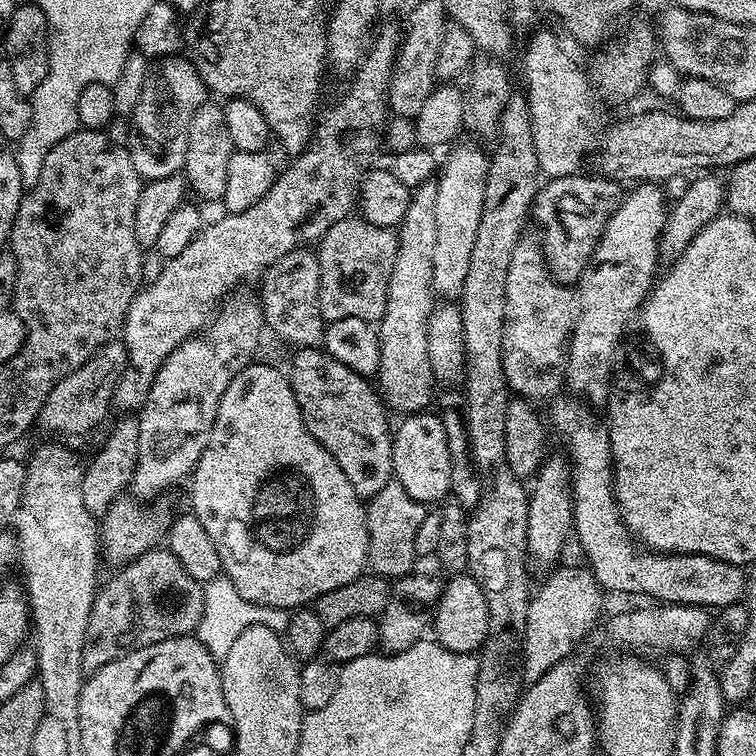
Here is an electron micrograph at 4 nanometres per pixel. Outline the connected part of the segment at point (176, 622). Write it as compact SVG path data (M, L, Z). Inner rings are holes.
M167 546L152 548L123 565L117 576L99 585L86 638L82 646L82 670L91 674L139 648L154 646L175 636L195 633L202 622L204 585L182 570Z

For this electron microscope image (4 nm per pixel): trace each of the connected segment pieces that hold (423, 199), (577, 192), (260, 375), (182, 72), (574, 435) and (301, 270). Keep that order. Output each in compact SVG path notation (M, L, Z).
M427 180L422 186L411 189L411 193L406 218L402 218L395 229L394 270L390 270L390 282L386 286L386 310L378 321L380 365L375 374L375 379L380 380L378 392L383 403L393 413L396 411L399 414L425 411L432 400L434 385L428 353L428 315L434 307L432 275L438 230L434 214L434 205L438 199L436 180Z
M577 174L574 176L554 176L551 177L537 191L532 210L530 213L533 221L544 227L544 236L539 237L540 247L544 250L544 261L548 264L548 269L552 272L552 277L560 284L575 286L580 282L580 276L588 265L593 263L596 247L606 230L606 222L618 210L622 199L621 185L615 180L609 180L606 176L593 174L593 176L584 176Z
M253 362L246 370L242 370L226 386L226 394L222 394L222 402L218 406L218 418L214 418L214 430L210 430L210 442L206 450L202 450L202 458L198 458L195 470L190 477L192 484L192 508L191 515L206 526L206 534L210 534L210 542L218 550L218 558L223 575L238 586L238 594L255 604L263 604L269 610L275 608L299 609L315 602L322 594L330 594L330 590L338 590L350 582L354 582L359 576L365 575L368 564L368 514L365 501L350 486L350 478L342 474L342 466L334 462L334 458L326 450L326 446L319 444L312 437L310 430L306 430L302 414L298 410L298 402L294 398L291 379L284 376L276 368L268 364Z
M183 55L165 56L155 65L154 71L144 84L142 98L134 106L130 117L132 123L132 144L127 145L130 162L138 170L141 181L147 182L177 175L186 162L186 146L190 134L190 122L194 114L209 99L198 70L191 60Z
M576 398L567 399L557 399L551 405L551 407L553 406L552 428L556 432L560 432L565 446L568 447L569 457L567 456L567 459L570 461L574 540L580 543L581 550L588 555L587 567L591 568L601 589L608 594L611 592L629 592L632 596L649 596L652 599L649 601L659 602L661 605L693 604L695 608L709 610L719 610L731 604L741 603L746 587L746 572L741 565L727 564L714 559L712 556L657 554L655 551L645 550L634 543L632 533L629 532L624 521L620 518L620 509L616 506L616 494L612 491L612 447L608 441L608 429L601 421L600 424L596 421L596 416L592 413L595 411L587 403Z
M311 247L295 248L271 264L259 281L258 299L269 333L296 348L320 348L326 321L320 312L320 263Z

